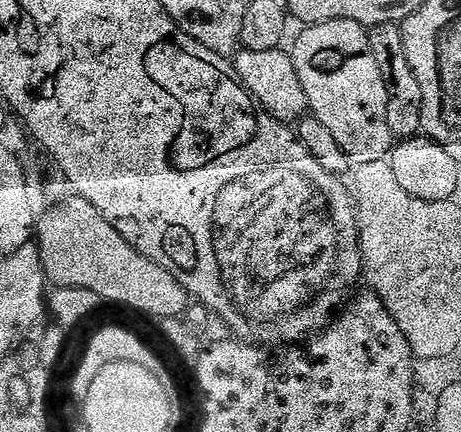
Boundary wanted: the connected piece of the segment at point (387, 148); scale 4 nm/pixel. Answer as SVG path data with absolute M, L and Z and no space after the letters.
M326 21L320 25L306 26L302 32L303 34L295 41L295 49L292 48L290 54L293 63L297 67L297 79L301 79L301 87L305 87L308 110L317 120L325 123L325 128L333 135L333 139L337 139L341 151L345 151L345 155L350 157L356 166L378 160L388 160L393 148L393 138L389 131L389 119L385 119L385 107L389 103L389 95L385 91L385 79L381 79L381 67L377 67L377 59L373 59L373 51L369 47L368 30L352 21Z

